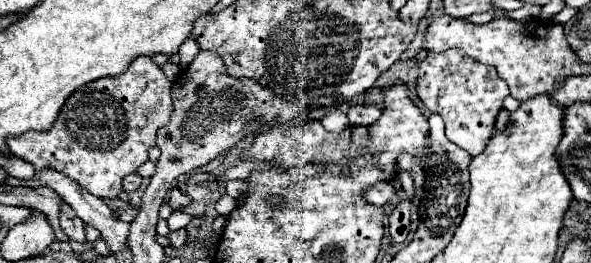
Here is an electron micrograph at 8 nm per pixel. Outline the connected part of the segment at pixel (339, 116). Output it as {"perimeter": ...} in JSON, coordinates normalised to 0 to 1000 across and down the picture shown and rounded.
{"perimeter":[[[572,411],[558,418],[543,456],[548,487],[560,502],[575,506],[591,479],[591,456],[584,430]]]}

